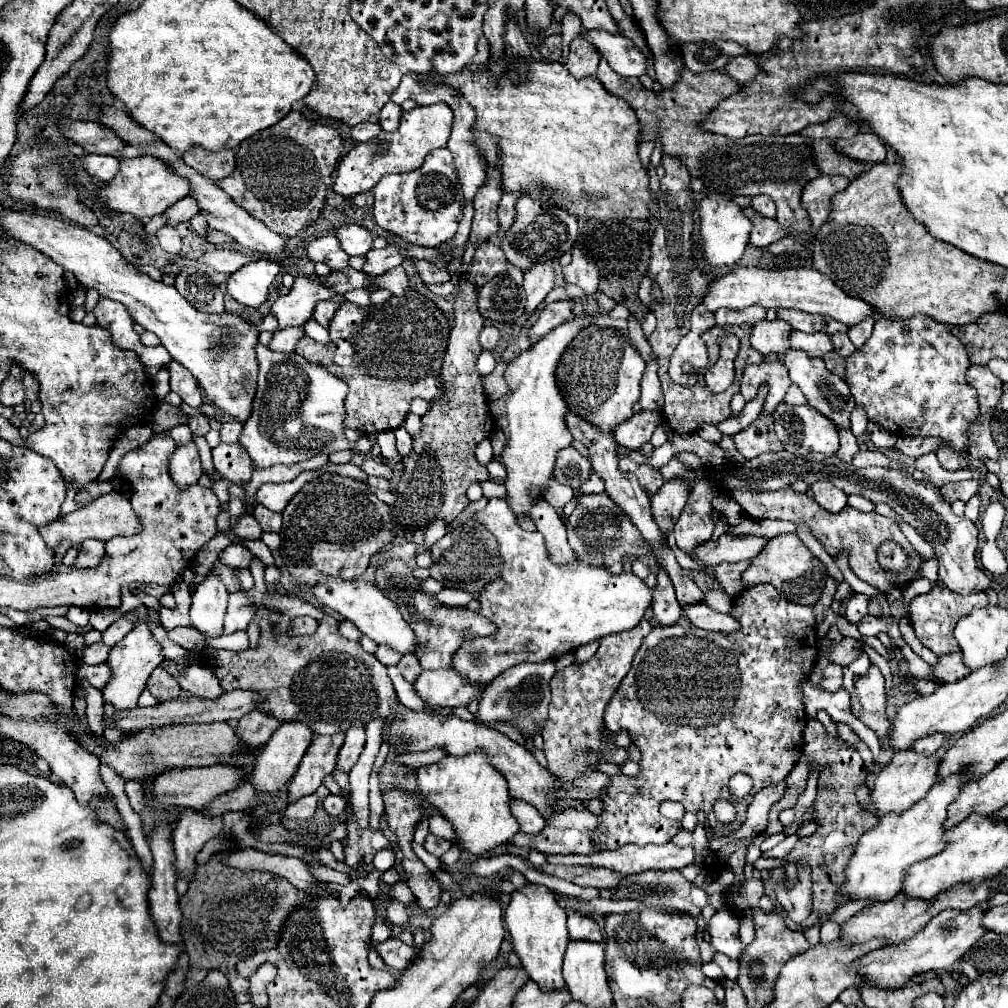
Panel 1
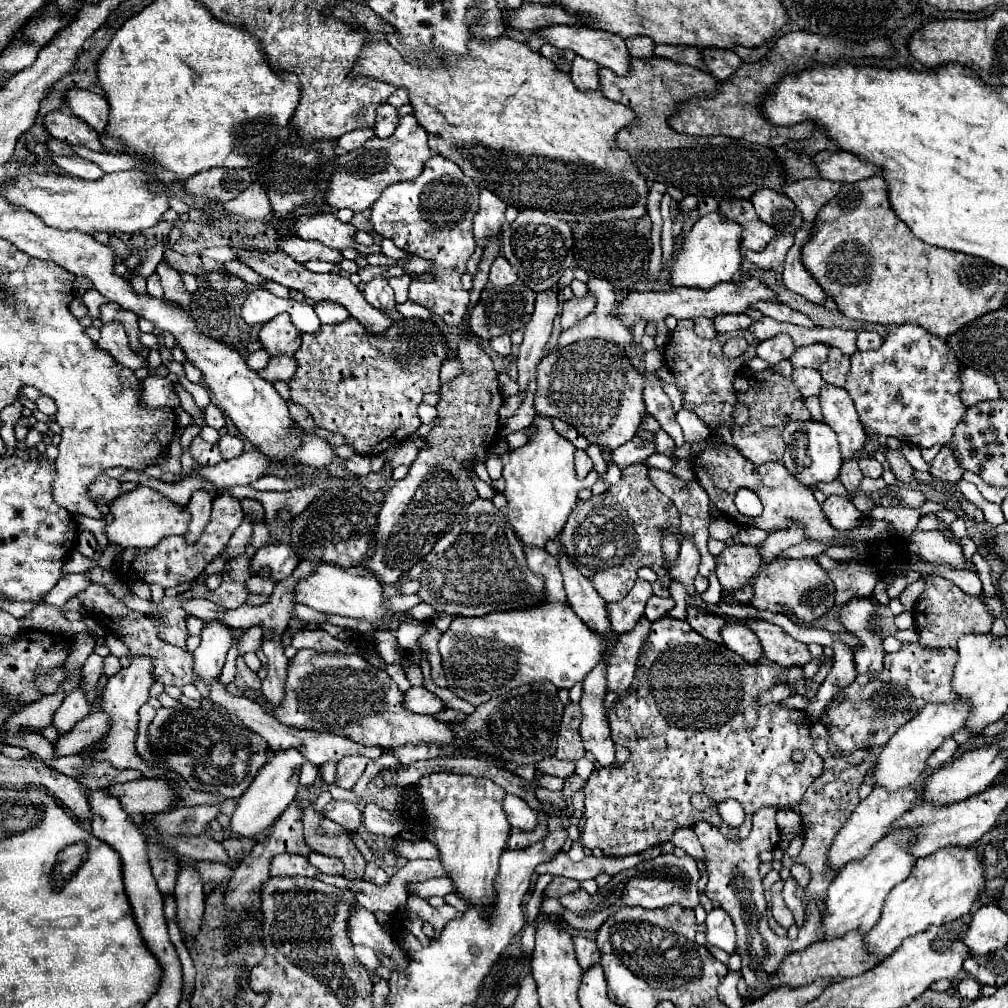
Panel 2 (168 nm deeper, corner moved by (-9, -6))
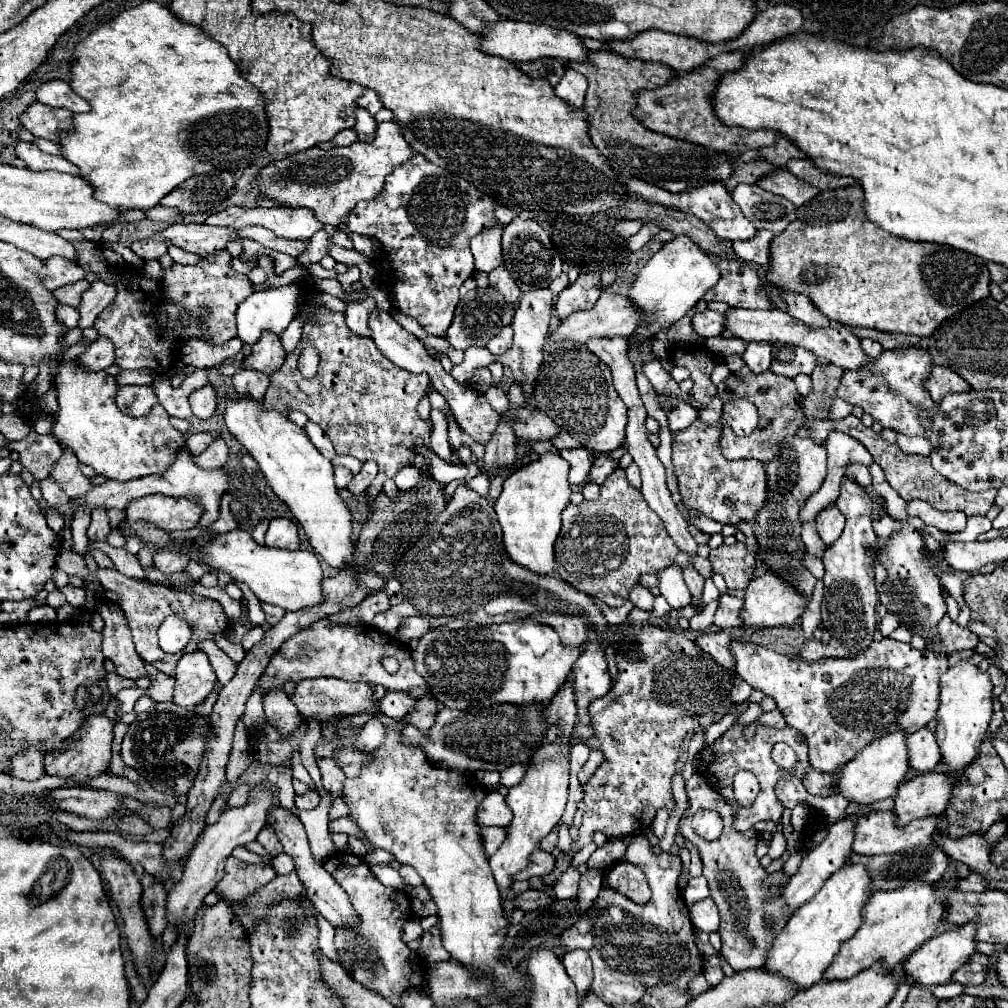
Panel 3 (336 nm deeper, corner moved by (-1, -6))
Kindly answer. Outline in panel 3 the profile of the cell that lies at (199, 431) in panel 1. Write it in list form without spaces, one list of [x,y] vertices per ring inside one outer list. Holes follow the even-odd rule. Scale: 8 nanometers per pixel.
[[[206,384],[204,388],[192,392],[190,406],[192,406],[192,412],[196,418],[200,418],[200,420],[212,418],[214,410],[216,410],[216,392],[214,392],[212,384]]]

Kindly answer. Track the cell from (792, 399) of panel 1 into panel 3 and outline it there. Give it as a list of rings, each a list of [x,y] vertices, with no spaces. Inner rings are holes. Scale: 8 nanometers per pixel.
[[[846,416],[846,418],[838,420],[838,422],[808,418],[808,420],[806,420],[808,436],[814,438],[816,442],[824,442],[826,436],[828,436],[828,432],[832,430],[832,424],[834,424],[836,430],[854,436],[856,440],[860,440],[860,442],[868,448],[868,452],[874,456],[874,462],[882,466],[888,484],[890,484],[906,502],[910,502],[910,500],[926,500],[926,502],[932,504],[932,508],[936,508],[936,510],[960,510],[960,512],[964,512],[966,516],[986,514],[986,512],[990,510],[990,506],[994,504],[996,490],[984,490],[984,492],[964,490],[962,486],[958,486],[958,484],[946,480],[946,478],[940,476],[940,474],[936,474],[936,470],[932,468],[928,456],[914,456],[914,454],[902,452],[898,446],[892,446],[892,444],[888,444],[882,436],[874,434],[872,428],[862,426],[862,422],[860,422],[856,416]]]

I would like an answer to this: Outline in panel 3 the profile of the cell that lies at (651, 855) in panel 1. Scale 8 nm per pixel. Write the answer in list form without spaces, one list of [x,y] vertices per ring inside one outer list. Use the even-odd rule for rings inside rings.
[[[536,850],[536,854],[532,854],[532,858],[530,858],[528,868],[522,870],[520,874],[516,874],[516,880],[528,880],[532,876],[546,876],[554,870],[556,870],[556,858],[550,852]]]

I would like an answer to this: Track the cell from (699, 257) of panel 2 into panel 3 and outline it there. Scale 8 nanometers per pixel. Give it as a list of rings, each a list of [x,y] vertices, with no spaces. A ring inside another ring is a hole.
[[[676,236],[674,240],[666,242],[662,250],[658,250],[646,266],[640,270],[636,282],[632,284],[632,290],[628,292],[628,298],[646,312],[646,322],[638,326],[638,330],[632,334],[636,340],[646,340],[660,332],[662,328],[672,326],[678,322],[696,302],[720,280],[720,270],[716,262],[688,236]]]

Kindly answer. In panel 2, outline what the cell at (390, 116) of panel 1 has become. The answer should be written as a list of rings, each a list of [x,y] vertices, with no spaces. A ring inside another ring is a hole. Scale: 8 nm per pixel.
[[[380,104],[376,108],[376,124],[374,124],[374,134],[380,138],[388,138],[398,124],[398,112],[396,108],[388,104]]]

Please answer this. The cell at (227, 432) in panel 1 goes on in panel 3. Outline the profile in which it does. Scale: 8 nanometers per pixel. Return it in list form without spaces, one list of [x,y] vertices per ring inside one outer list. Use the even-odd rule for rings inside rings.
[[[218,436],[206,450],[204,454],[196,456],[196,462],[202,466],[202,468],[222,468],[228,460],[228,446],[224,442],[222,436]]]

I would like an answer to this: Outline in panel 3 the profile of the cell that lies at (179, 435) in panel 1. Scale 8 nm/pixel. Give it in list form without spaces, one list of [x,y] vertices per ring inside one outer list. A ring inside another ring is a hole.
[[[200,432],[200,434],[192,434],[192,436],[186,440],[186,446],[188,446],[188,450],[192,450],[192,454],[202,454],[212,440],[214,440],[212,434]]]

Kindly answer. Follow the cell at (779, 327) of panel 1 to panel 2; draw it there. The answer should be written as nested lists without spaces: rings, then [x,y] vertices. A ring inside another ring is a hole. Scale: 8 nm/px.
[[[776,334],[770,340],[764,340],[758,344],[756,356],[766,360],[770,366],[774,366],[774,364],[790,358],[794,354],[794,350],[796,350],[796,346],[788,334]]]

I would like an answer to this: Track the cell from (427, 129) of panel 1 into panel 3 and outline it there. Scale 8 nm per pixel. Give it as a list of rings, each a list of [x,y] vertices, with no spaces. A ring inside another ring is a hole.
[[[390,120],[378,124],[376,138],[372,142],[354,142],[346,148],[338,146],[330,150],[314,146],[306,152],[296,152],[284,160],[276,160],[260,170],[258,186],[266,198],[294,208],[308,208],[322,224],[336,226],[346,222],[348,214],[360,200],[376,198],[384,188],[386,176],[412,156],[414,150],[404,140],[404,126]]]

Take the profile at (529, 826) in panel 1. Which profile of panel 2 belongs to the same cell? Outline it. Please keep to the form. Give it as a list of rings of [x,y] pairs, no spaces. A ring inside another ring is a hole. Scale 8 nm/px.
[[[506,794],[502,806],[504,806],[506,818],[508,818],[508,822],[510,822],[512,828],[532,830],[536,826],[538,816],[536,816],[536,812],[532,808],[528,808],[528,804],[522,798],[518,798],[514,794]]]

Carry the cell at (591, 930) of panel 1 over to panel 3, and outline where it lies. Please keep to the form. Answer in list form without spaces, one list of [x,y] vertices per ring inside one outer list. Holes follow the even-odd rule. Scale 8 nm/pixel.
[[[570,950],[564,956],[564,968],[572,982],[576,984],[580,996],[584,996],[590,990],[592,984],[592,962],[586,950]]]

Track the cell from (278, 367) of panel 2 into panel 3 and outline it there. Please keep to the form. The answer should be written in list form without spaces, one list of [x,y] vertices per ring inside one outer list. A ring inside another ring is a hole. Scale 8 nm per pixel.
[[[242,370],[232,376],[232,384],[236,394],[252,394],[252,398],[262,402],[264,392],[270,384],[270,376],[256,370]]]

